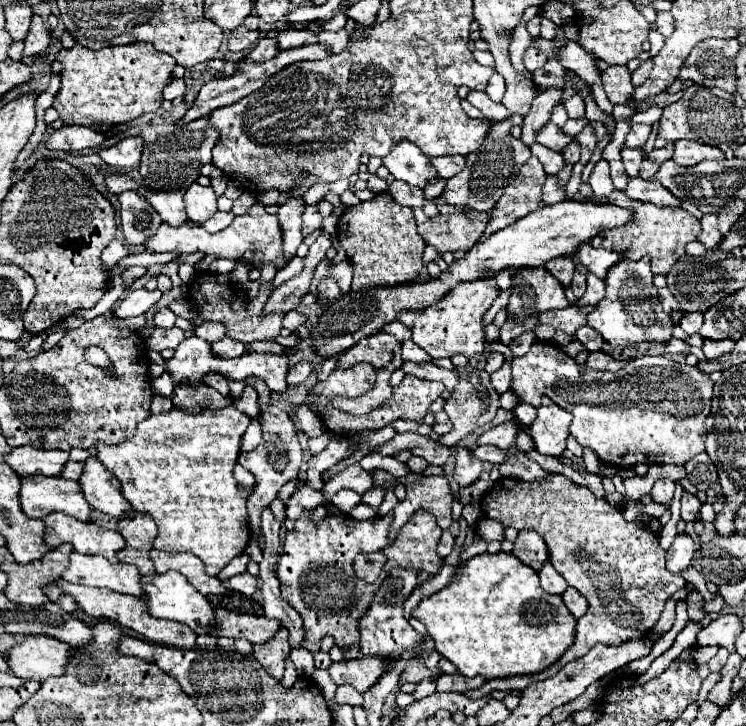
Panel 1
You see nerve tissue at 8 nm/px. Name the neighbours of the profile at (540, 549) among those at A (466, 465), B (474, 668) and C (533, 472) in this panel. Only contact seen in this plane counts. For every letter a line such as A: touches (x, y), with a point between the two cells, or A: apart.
A: apart
B: touches (523, 563)
C: apart

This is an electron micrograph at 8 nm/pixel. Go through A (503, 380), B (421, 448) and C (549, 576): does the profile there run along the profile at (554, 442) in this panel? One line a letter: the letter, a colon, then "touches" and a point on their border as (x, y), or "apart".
A: apart
B: apart
C: apart

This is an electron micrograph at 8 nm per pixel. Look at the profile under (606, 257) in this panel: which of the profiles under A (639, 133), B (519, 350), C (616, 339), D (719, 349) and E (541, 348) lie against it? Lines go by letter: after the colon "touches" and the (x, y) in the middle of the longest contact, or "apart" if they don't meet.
A: apart
B: apart
C: touches (611, 267)
D: apart
E: apart

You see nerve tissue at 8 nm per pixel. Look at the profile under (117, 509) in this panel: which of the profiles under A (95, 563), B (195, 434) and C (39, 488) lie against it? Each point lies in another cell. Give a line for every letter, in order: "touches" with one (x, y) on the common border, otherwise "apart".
A: apart
B: touches (118, 481)
C: touches (84, 496)

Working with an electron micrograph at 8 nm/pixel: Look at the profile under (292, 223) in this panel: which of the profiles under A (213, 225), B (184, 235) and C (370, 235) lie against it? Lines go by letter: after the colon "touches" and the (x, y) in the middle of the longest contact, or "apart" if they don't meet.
A: apart
B: touches (281, 239)
C: apart

